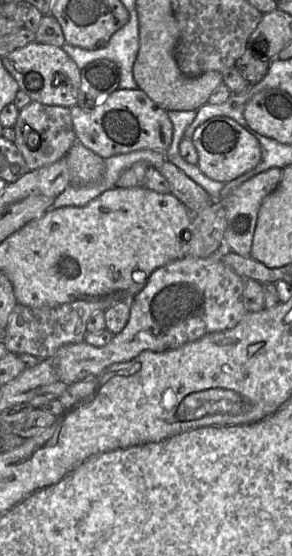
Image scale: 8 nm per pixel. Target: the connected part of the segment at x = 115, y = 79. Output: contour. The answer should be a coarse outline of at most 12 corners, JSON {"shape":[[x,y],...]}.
{"shape":[[108,59],[81,69],[77,106],[93,108],[119,89]]}

